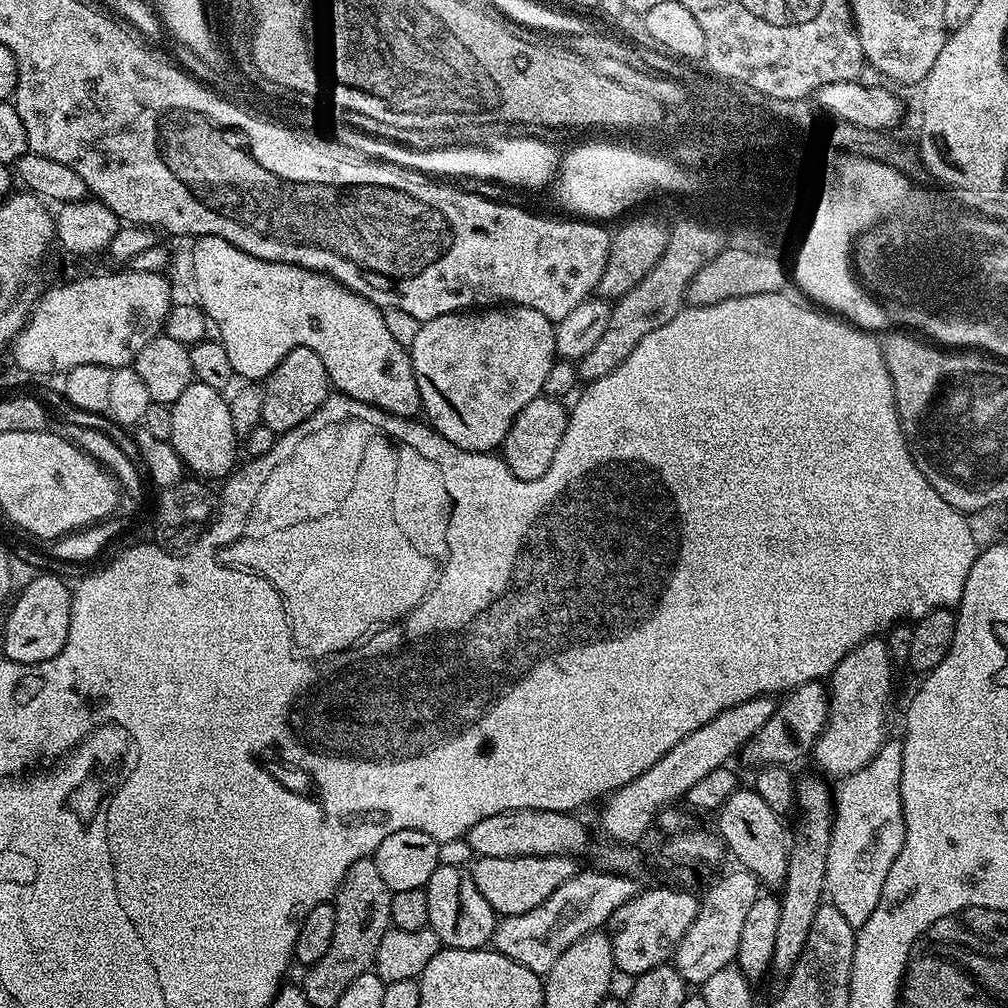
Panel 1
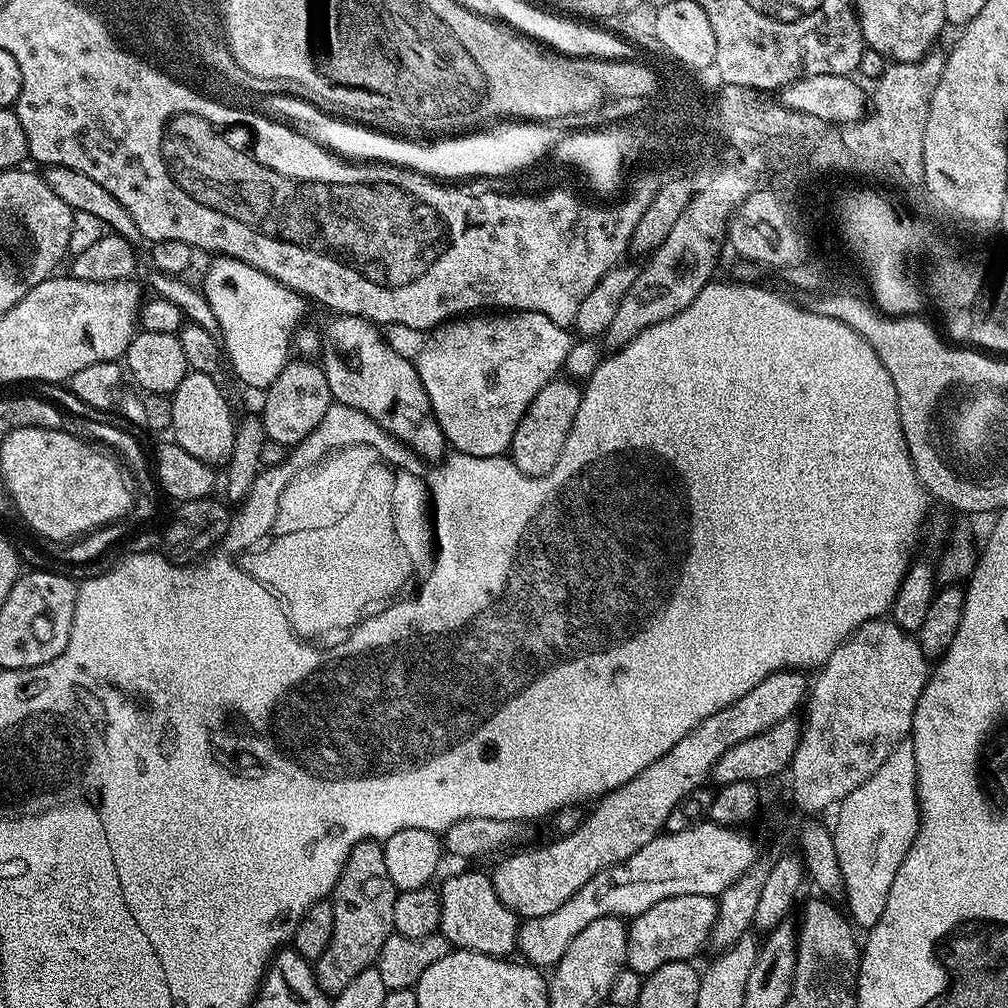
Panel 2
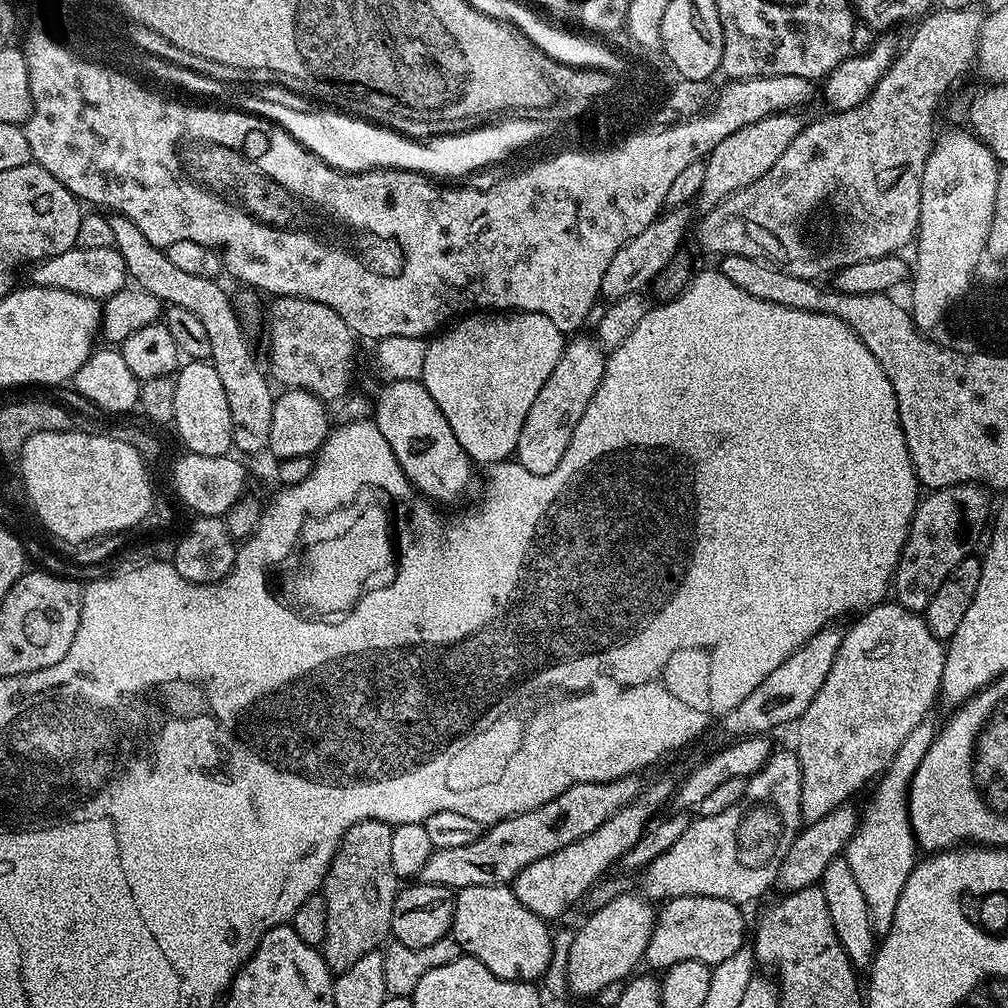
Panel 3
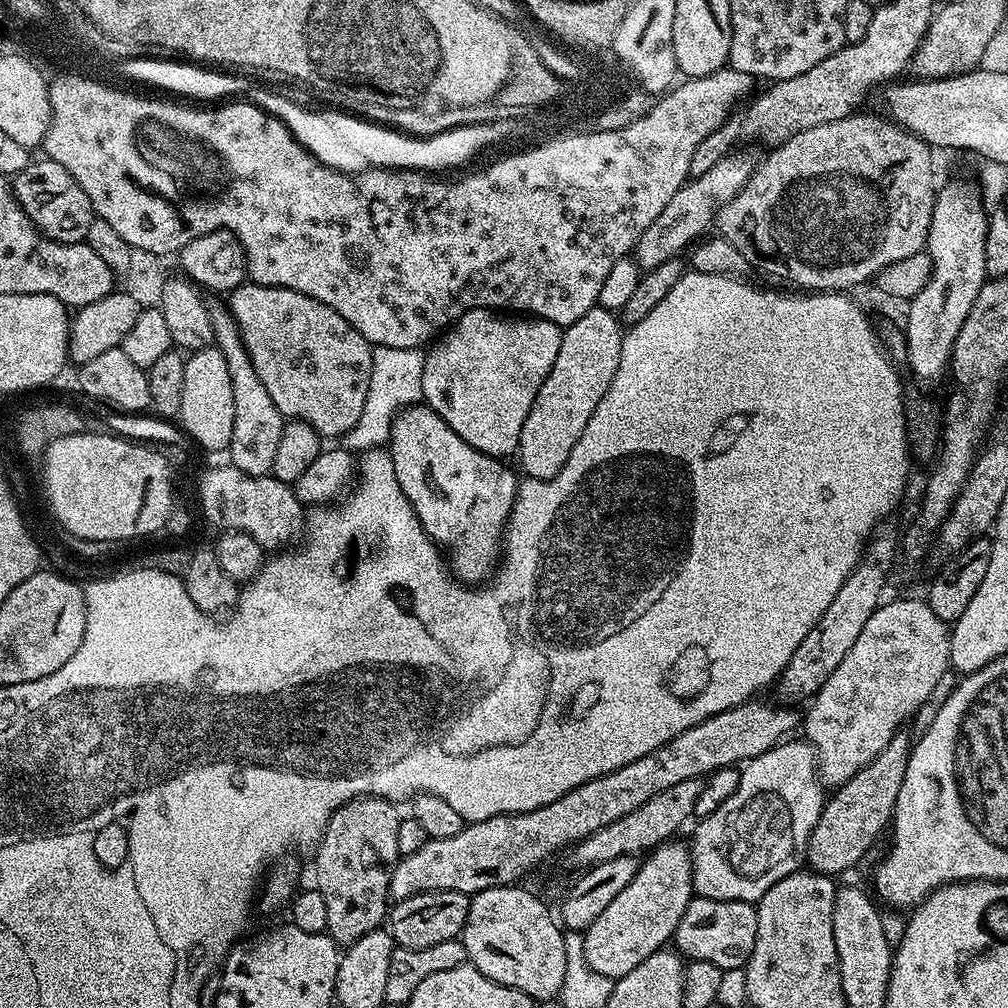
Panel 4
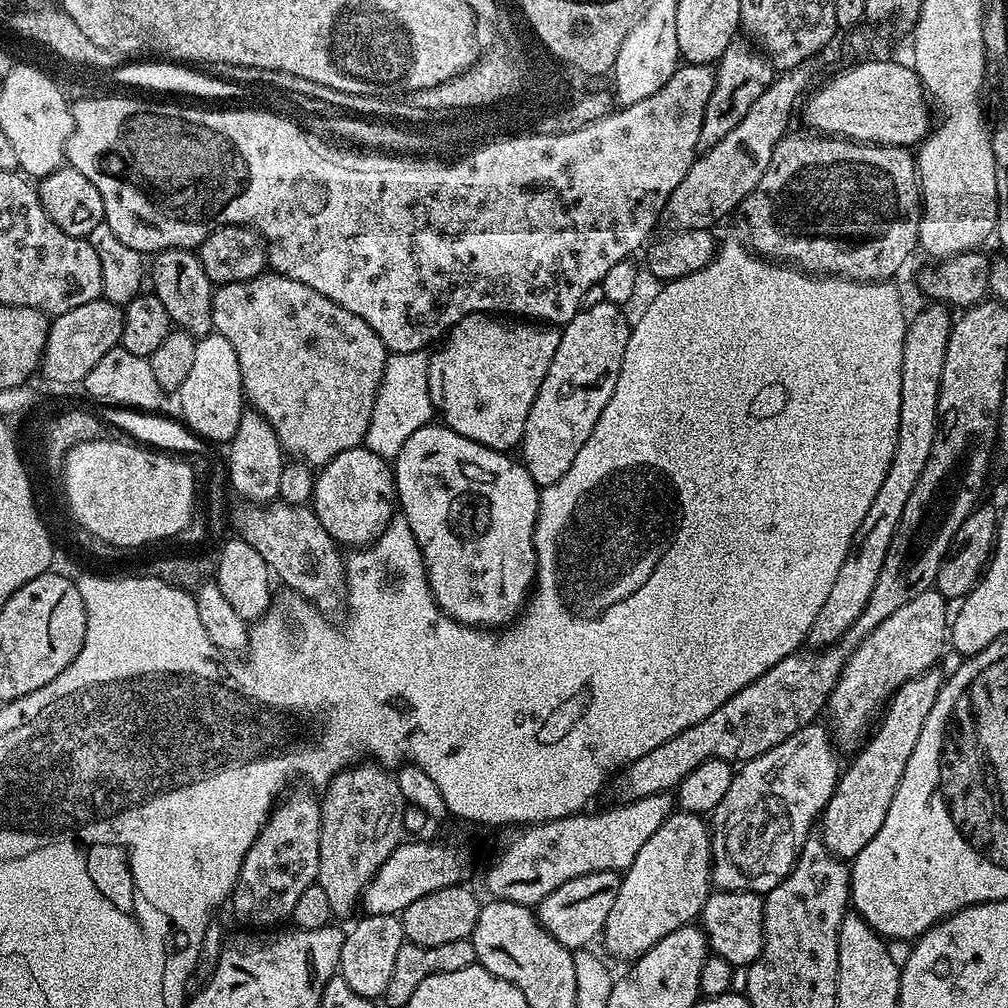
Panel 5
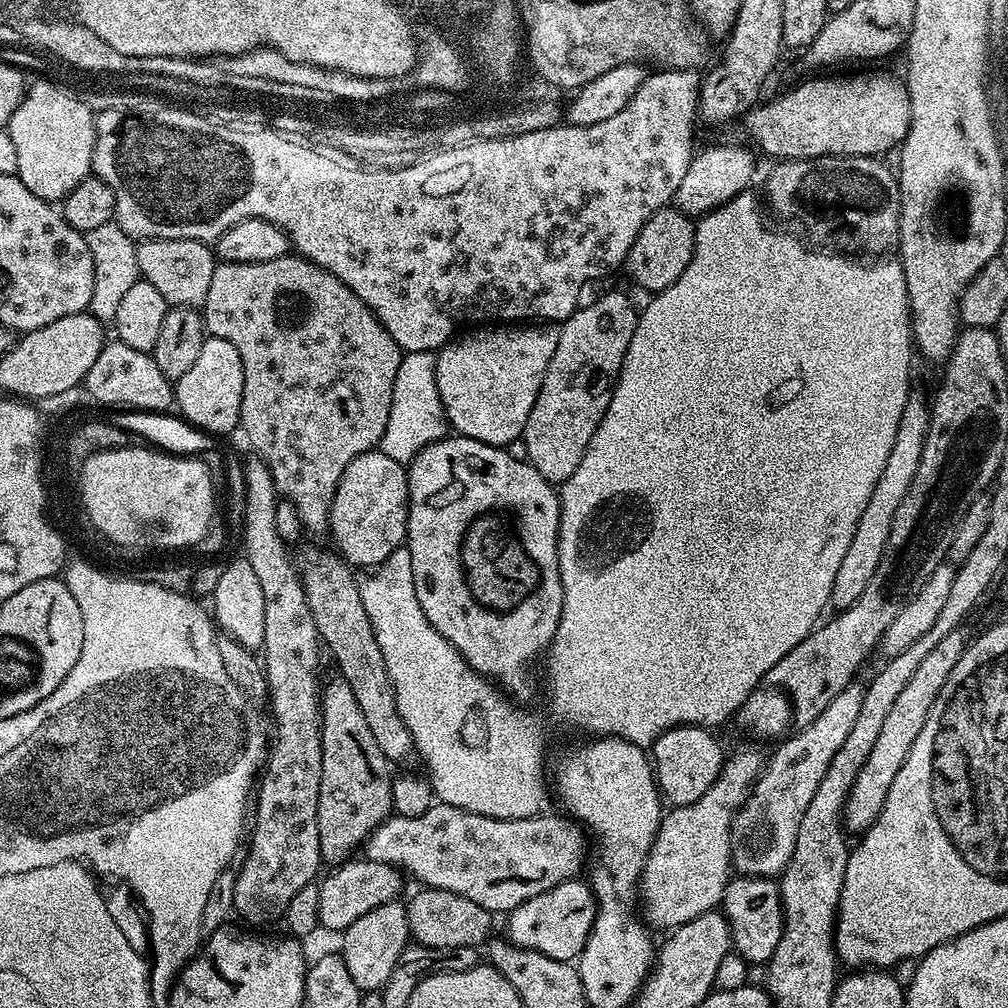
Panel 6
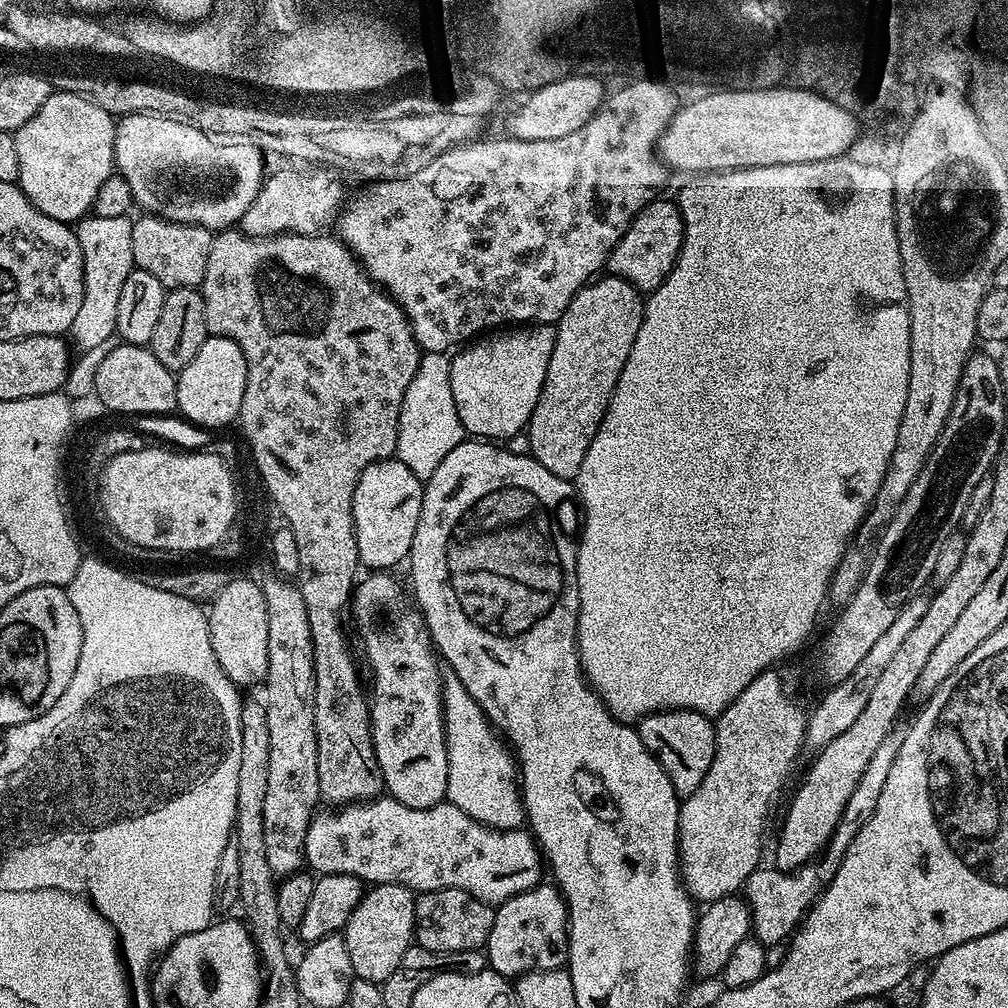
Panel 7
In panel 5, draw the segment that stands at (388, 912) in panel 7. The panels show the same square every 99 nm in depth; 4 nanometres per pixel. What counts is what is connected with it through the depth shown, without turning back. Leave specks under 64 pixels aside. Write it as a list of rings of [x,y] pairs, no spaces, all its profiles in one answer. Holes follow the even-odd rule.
[[[361,915],[361,920],[344,932],[344,941],[340,951],[338,975],[346,978],[346,983],[362,994],[367,1000],[383,997],[386,985],[390,982],[390,973],[394,970],[394,961],[398,950],[404,945],[404,927],[399,915],[369,916]]]

